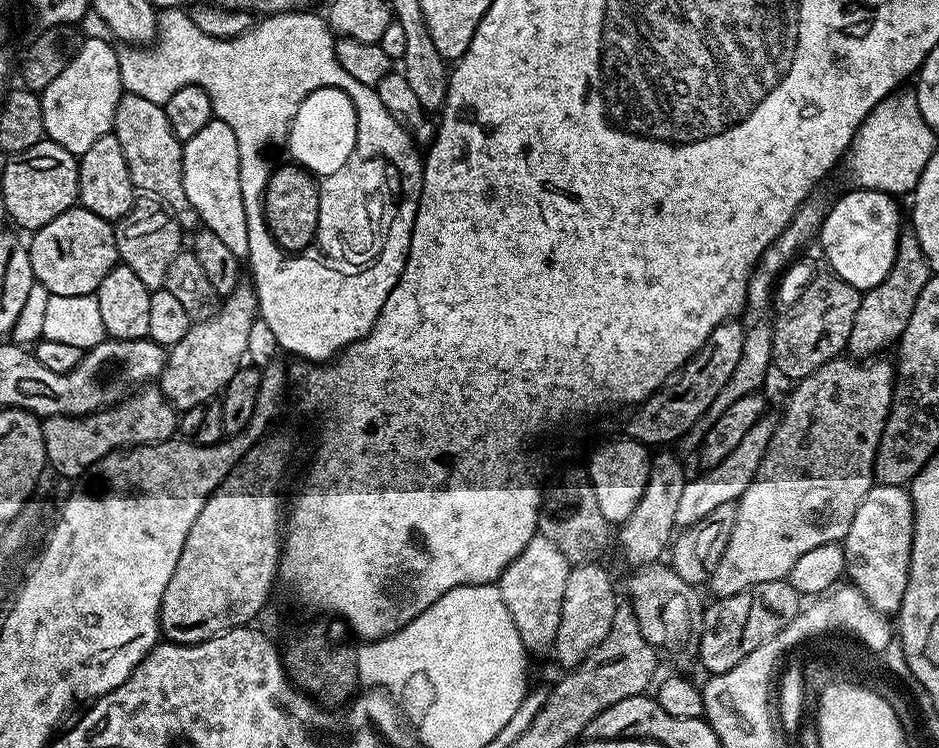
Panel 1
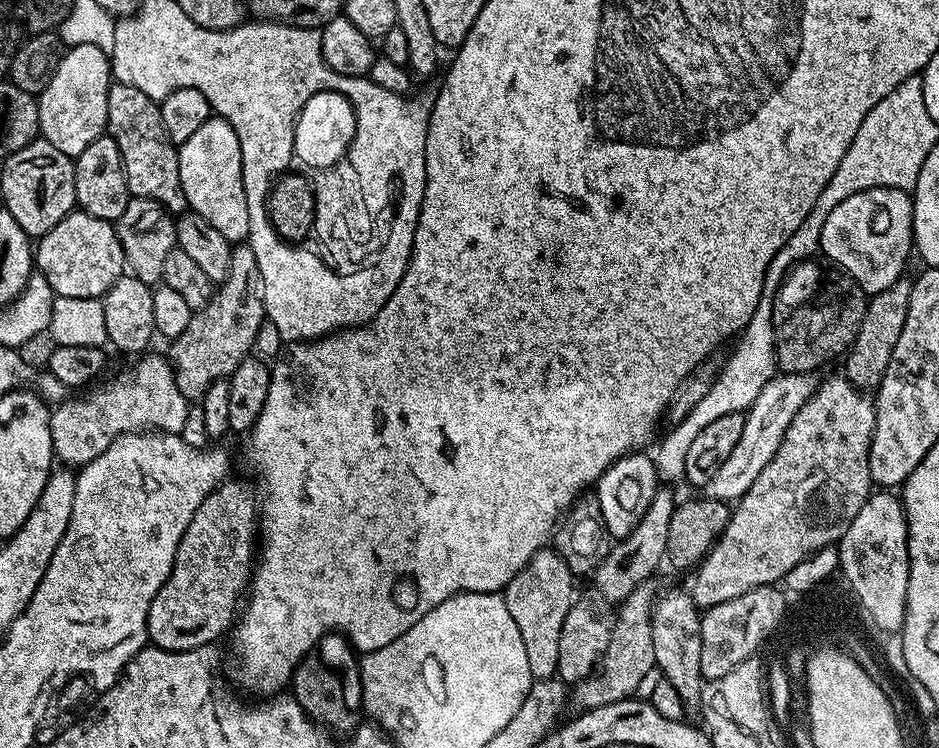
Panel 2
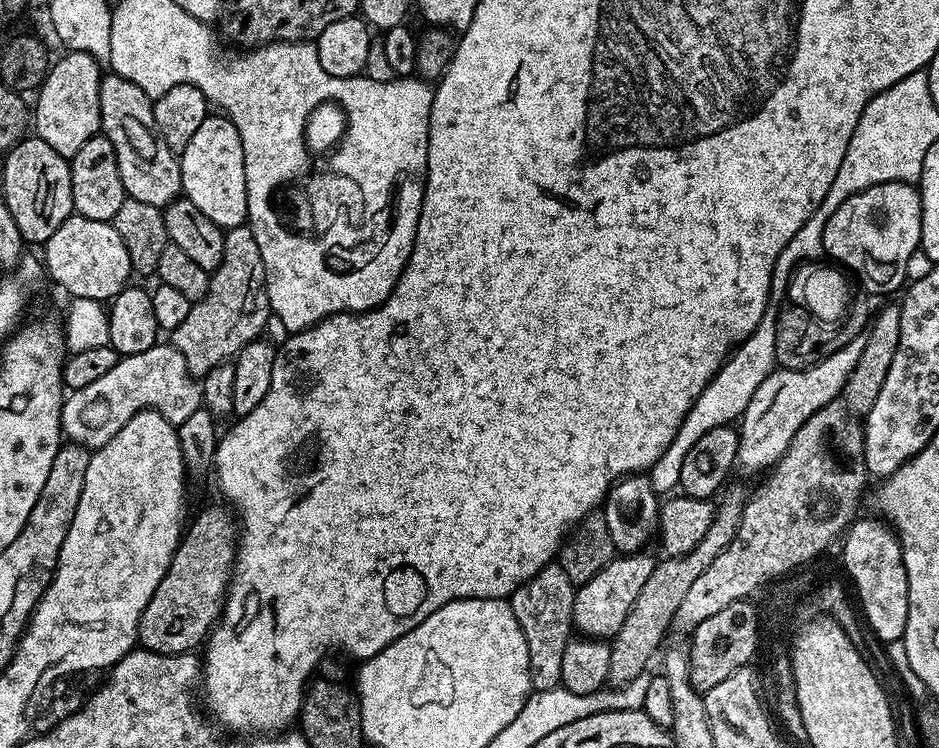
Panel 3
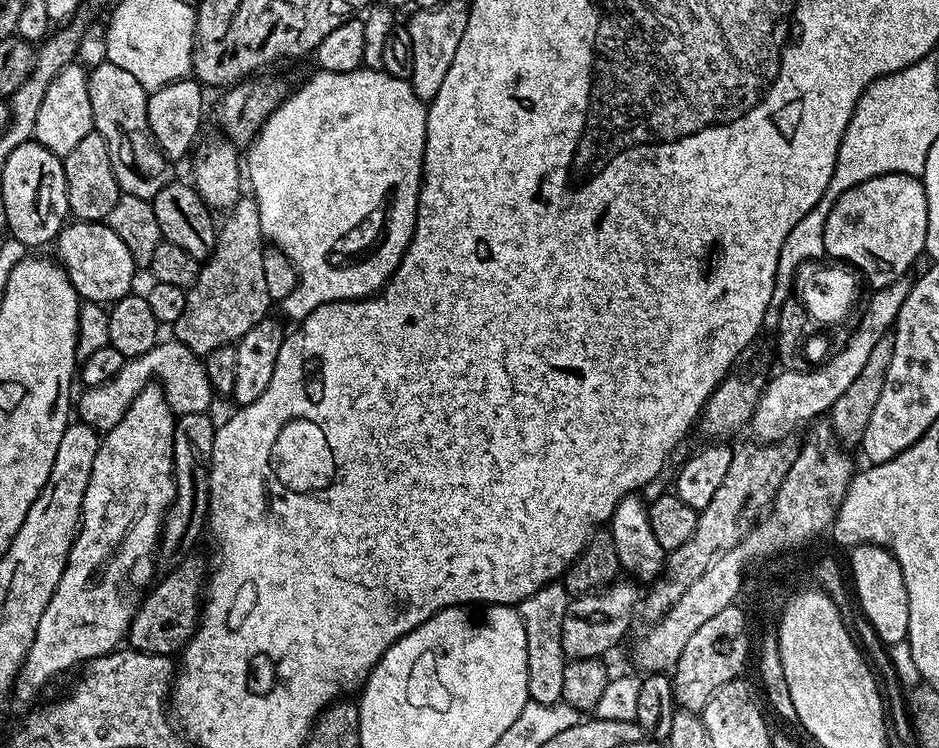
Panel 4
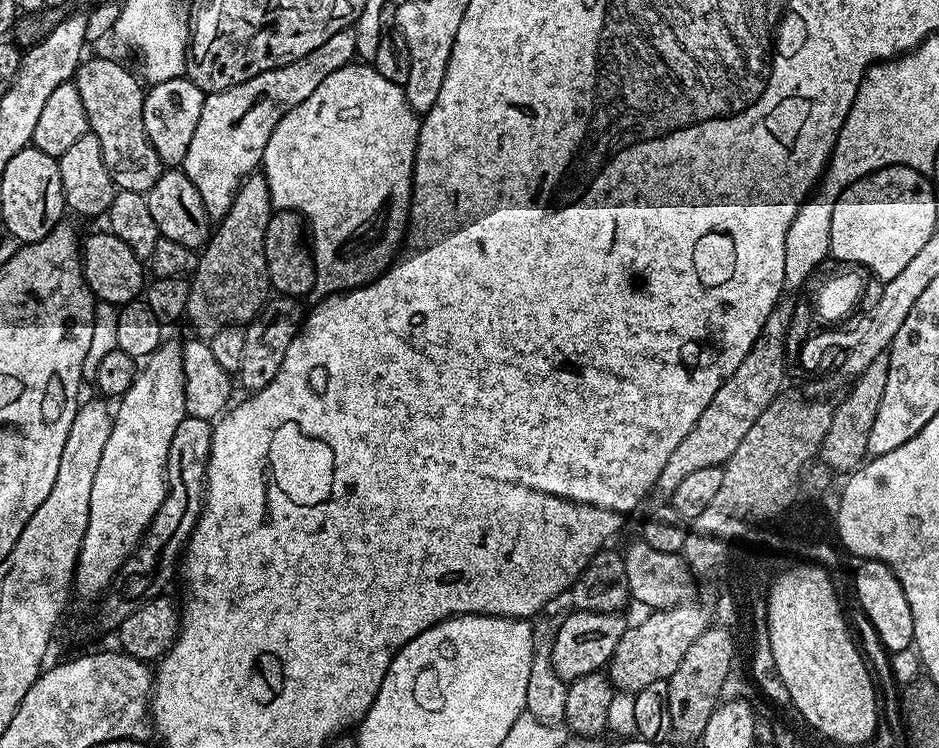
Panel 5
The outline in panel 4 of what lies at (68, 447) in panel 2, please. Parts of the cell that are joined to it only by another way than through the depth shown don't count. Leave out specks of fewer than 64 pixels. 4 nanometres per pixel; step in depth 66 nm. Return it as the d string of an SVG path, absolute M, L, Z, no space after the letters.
M166 340L156 343L153 348L146 350L146 354L125 359L122 370L118 370L118 374L114 374L110 382L97 388L85 387L84 393L81 396L79 393L78 396L79 419L101 434L109 432L114 426L118 426L118 422L122 422L126 410L130 410L130 402L134 402L141 390L155 380L163 388L164 397L176 416L208 412L212 400L214 401L214 393L204 369L203 359L188 349L181 340Z

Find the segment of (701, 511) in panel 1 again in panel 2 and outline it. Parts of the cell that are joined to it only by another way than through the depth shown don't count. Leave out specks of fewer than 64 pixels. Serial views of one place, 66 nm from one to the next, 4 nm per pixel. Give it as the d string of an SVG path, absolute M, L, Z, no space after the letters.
M785 372L766 382L758 398L746 411L738 446L730 450L730 458L726 458L726 462L718 466L718 474L710 478L706 492L711 499L736 502L746 494L746 490L750 490L750 486L754 486L754 478L766 470L766 462L770 462L778 446L782 446L786 426L794 422L794 414L798 414L798 410L802 410L802 406L806 406L809 398L815 394L817 383L817 377L807 372Z

